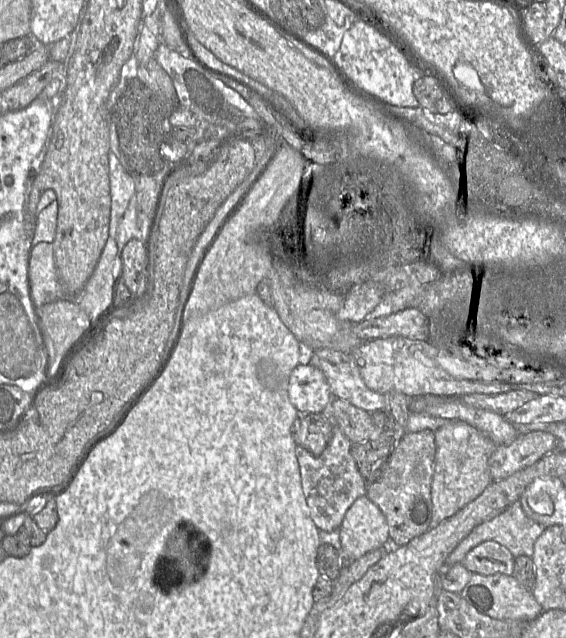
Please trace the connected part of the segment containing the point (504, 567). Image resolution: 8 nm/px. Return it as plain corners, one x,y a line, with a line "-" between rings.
485,541
466,555
463,565
471,572
482,575
513,575
514,557
503,545

